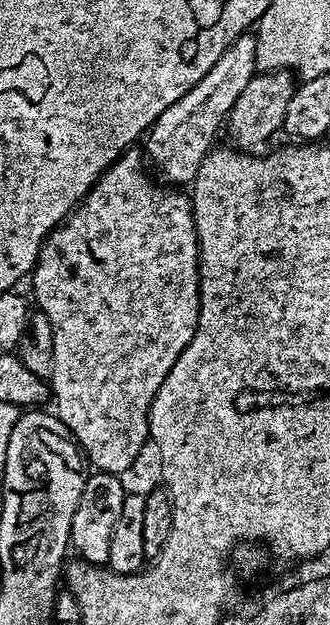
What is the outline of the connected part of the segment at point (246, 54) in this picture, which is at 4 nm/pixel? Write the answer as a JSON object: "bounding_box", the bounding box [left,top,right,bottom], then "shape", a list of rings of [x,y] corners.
{"bounding_box":[145,32,256,183],"shape":[[[251,32],[242,34],[237,41],[229,44],[221,60],[217,60],[217,64],[213,64],[213,68],[209,68],[209,72],[205,72],[205,76],[197,84],[193,84],[193,88],[189,88],[189,92],[185,92],[181,100],[177,100],[177,104],[161,112],[161,116],[149,131],[145,150],[150,161],[152,158],[163,169],[168,183],[194,183],[205,156],[211,153],[216,145],[215,137],[219,130],[221,134],[233,104],[237,104],[237,96],[241,96],[241,92],[245,92],[245,87],[249,85],[249,80],[255,78],[256,64],[256,35]]]}

